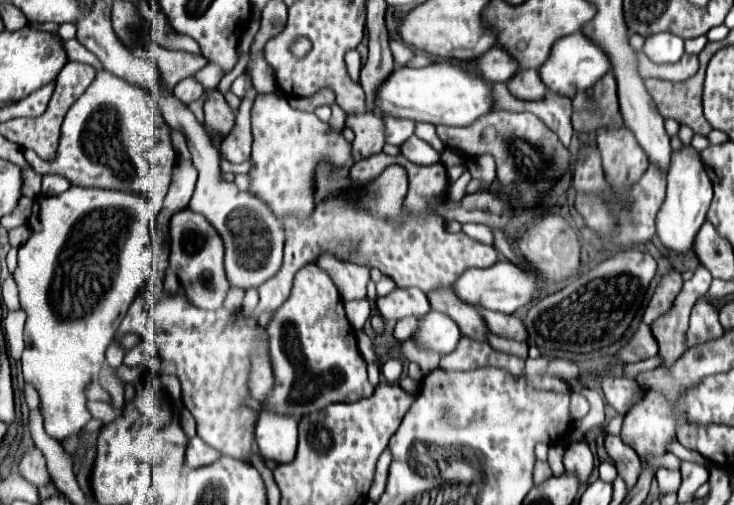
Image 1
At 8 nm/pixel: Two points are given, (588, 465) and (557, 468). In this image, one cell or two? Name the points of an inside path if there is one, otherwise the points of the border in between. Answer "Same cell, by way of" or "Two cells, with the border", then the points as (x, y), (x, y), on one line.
Two cells, with the border (565, 472), (563, 456), (565, 453), (566, 445)

